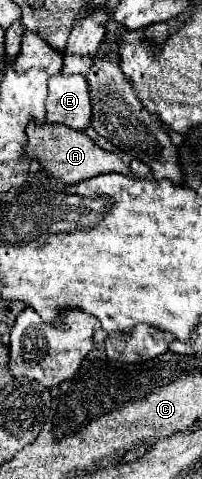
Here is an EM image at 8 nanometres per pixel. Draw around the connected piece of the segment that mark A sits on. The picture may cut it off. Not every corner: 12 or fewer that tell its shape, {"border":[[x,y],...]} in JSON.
{"border":[[29,121],[23,153],[65,185],[131,175],[83,131]]}

